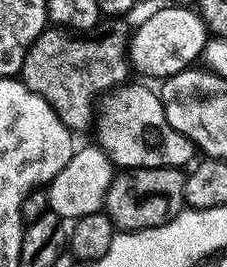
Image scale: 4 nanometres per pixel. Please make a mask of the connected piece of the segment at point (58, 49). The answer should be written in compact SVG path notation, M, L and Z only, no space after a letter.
M120 17L104 21L87 33L73 33L68 29L46 29L32 42L26 57L22 61L19 73L21 83L27 85L38 97L42 97L58 113L61 121L68 126L69 132L89 130L94 115L94 102L106 91L121 86L129 78L128 45L130 27Z

